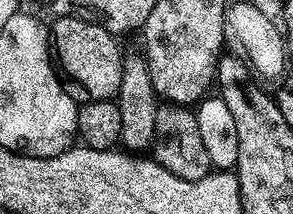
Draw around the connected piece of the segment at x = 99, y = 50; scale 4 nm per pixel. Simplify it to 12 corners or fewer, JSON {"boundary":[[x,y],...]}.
{"boundary":[[99,21],[50,26],[55,61],[92,100],[120,93],[125,55]]}

